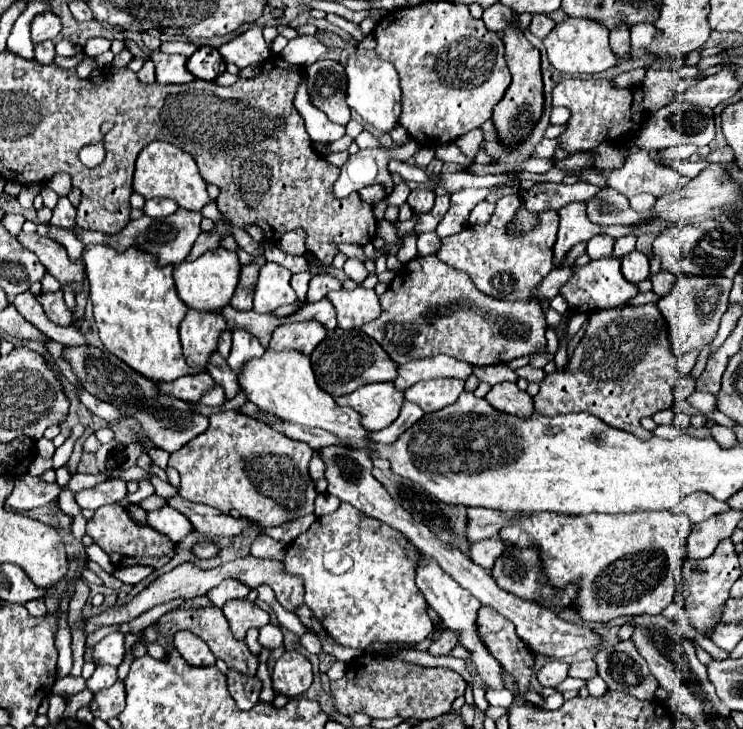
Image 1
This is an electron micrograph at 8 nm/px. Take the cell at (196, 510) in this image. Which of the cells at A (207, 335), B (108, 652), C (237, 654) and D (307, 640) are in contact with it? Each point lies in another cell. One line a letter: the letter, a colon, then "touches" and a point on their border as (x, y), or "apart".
A: apart
B: apart
C: apart
D: apart

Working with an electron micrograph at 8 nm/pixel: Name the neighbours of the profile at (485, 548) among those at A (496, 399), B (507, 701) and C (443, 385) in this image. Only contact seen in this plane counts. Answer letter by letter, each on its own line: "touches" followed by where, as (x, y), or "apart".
A: apart
B: apart
C: apart

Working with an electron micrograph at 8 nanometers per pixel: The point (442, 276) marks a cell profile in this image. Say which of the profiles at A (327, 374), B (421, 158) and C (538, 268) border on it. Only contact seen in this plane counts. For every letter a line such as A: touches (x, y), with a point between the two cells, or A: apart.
A: touches (380, 346)
B: apart
C: touches (475, 285)

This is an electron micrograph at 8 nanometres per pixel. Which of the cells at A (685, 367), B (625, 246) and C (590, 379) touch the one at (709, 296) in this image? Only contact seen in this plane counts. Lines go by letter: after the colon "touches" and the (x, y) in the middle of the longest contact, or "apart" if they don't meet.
A: touches (688, 352)
B: apart
C: touches (668, 331)

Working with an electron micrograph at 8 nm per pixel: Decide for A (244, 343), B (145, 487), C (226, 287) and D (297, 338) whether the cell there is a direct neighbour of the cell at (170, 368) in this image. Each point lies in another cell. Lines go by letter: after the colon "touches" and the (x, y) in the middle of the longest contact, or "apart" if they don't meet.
A: apart
B: apart
C: touches (176, 289)
D: apart

